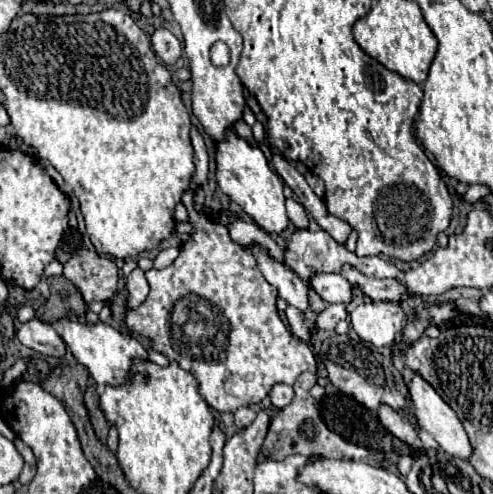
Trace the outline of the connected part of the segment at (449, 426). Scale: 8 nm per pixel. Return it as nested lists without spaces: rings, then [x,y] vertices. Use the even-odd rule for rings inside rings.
[[[417,374],[409,384],[409,394],[419,426],[433,434],[447,454],[469,460],[469,456],[473,456],[473,446],[469,444],[469,436],[465,436],[459,416],[449,408],[449,404],[445,404],[441,396]]]

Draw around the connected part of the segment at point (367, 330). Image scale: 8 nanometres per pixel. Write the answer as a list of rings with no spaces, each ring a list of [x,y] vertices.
[[[365,300],[351,312],[351,326],[361,340],[383,348],[393,346],[395,338],[403,332],[405,318],[399,302]]]

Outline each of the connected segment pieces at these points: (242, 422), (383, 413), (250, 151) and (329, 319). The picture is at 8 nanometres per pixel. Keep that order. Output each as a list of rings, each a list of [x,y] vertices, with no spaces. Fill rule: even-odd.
[[[243,406],[243,408],[239,408],[233,416],[235,416],[235,426],[237,426],[237,428],[241,428],[241,430],[243,430],[243,428],[247,428],[247,426],[255,420],[255,412],[253,412],[253,410],[249,410],[249,408],[245,408],[245,406]]]
[[[381,406],[379,412],[377,412],[377,416],[379,416],[379,422],[381,422],[393,436],[397,436],[401,442],[405,442],[405,444],[409,444],[409,446],[413,446],[413,448],[423,448],[417,432],[415,432],[415,428],[413,428],[399,412],[395,412],[395,410],[389,408],[389,406]]]
[[[233,130],[227,132],[225,142],[217,144],[217,184],[219,188],[229,194],[233,202],[237,202],[251,218],[269,234],[281,234],[289,226],[289,216],[285,210],[285,196],[283,196],[283,182],[281,178],[269,168],[267,158],[259,148],[249,146],[241,140]]]
[[[327,304],[317,318],[317,328],[333,330],[339,320],[347,318],[347,304]]]

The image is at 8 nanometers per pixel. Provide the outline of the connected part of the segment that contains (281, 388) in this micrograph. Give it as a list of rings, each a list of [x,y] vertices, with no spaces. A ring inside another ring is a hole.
[[[275,384],[269,394],[269,398],[273,400],[273,406],[277,406],[277,408],[285,408],[287,404],[291,404],[293,396],[295,396],[295,392],[289,384]]]

